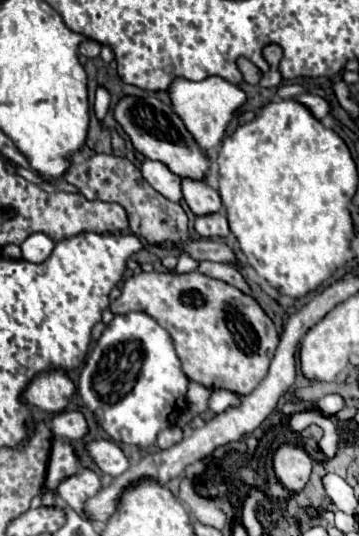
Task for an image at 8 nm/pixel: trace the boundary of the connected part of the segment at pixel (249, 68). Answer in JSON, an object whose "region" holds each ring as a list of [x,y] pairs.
{"region":[[[239,57],[239,59],[237,59],[237,67],[241,69],[243,79],[245,79],[247,83],[251,83],[251,85],[257,85],[257,83],[259,83],[261,71],[259,71],[247,57]]]}

